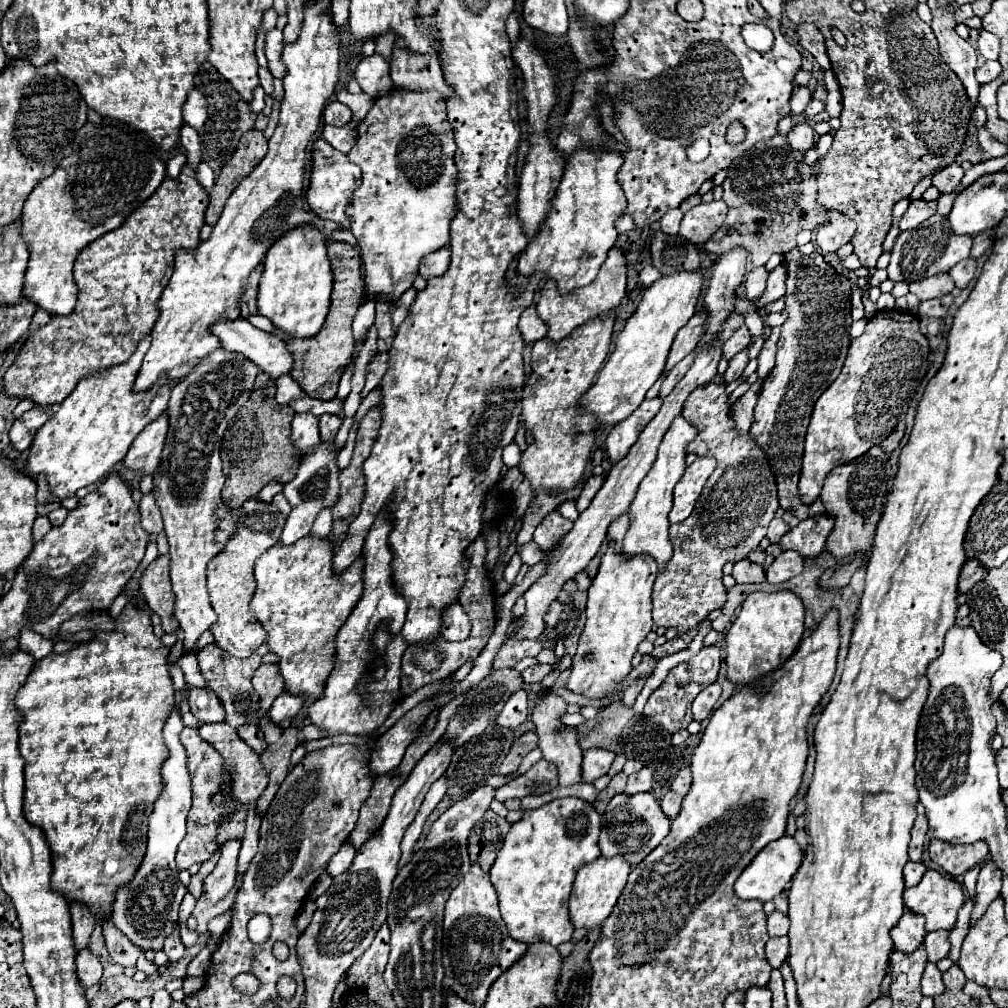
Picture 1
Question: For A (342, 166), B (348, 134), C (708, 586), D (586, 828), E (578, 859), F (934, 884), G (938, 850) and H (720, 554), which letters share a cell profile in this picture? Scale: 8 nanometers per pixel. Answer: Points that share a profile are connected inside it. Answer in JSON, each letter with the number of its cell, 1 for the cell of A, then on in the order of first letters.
{"A":1,"B":2,"C":3,"D":4,"E":4,"F":5,"G":6,"H":3}

